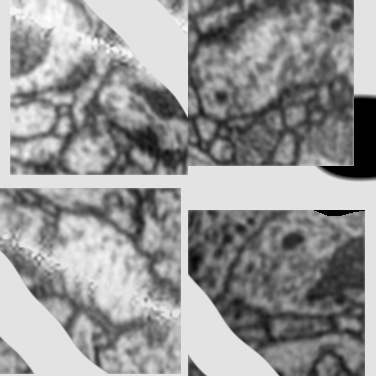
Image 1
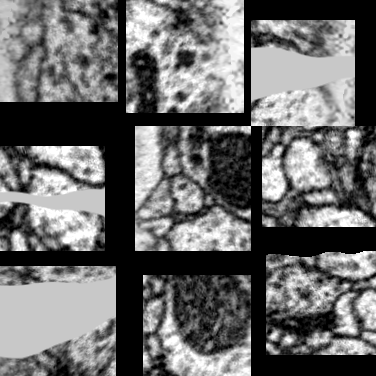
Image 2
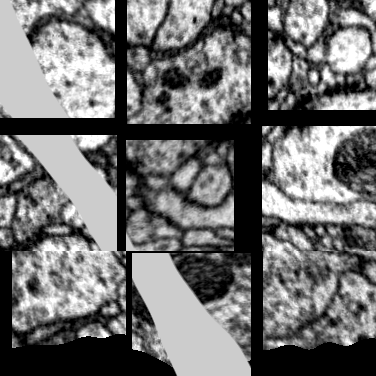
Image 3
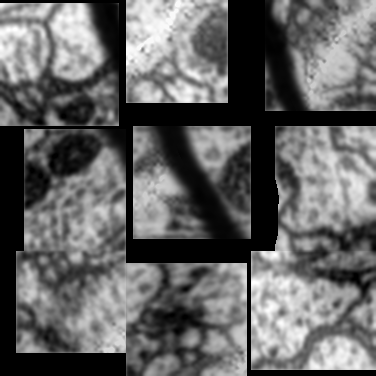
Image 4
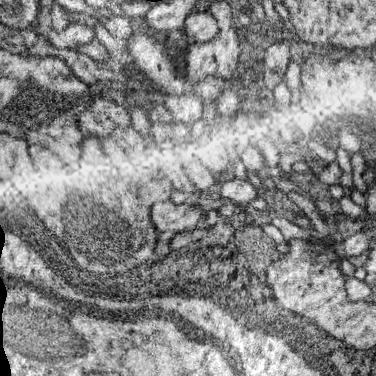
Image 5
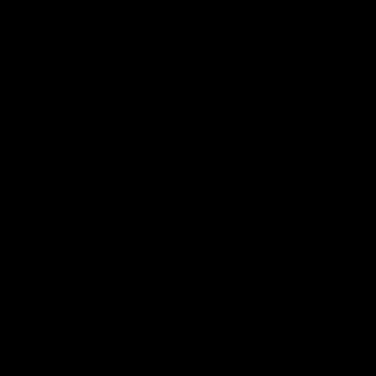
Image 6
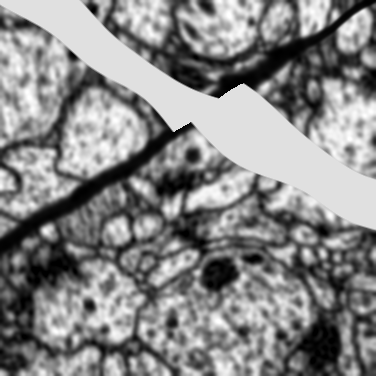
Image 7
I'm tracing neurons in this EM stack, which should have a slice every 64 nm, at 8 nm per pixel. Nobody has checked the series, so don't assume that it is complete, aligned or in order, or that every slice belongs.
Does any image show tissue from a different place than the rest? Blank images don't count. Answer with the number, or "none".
5

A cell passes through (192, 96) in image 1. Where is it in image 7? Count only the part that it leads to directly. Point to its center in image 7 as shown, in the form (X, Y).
(169, 268)

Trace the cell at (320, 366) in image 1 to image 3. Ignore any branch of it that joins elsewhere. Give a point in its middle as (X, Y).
(212, 185)

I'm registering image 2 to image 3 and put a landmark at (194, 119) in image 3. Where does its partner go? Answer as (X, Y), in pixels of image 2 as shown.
(187, 72)

